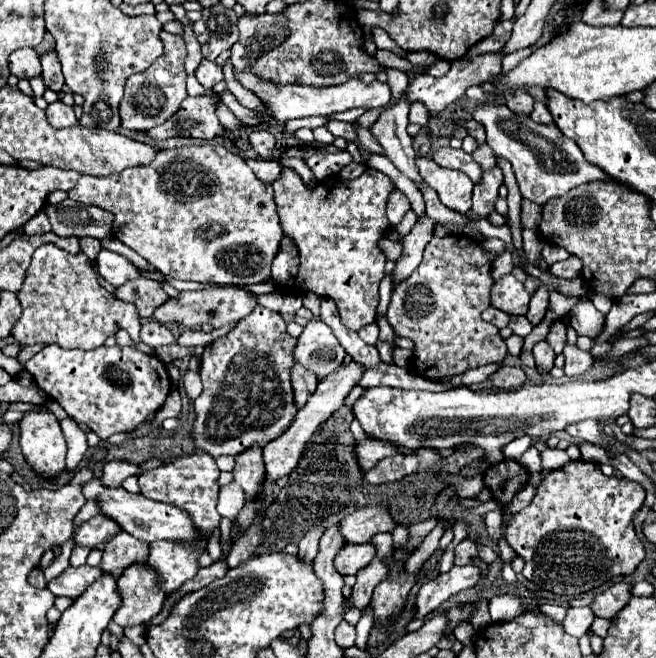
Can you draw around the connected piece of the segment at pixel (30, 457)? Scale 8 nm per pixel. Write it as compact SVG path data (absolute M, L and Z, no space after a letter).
M42 408L20 420L20 446L30 468L44 478L56 478L66 468L66 442L56 416Z

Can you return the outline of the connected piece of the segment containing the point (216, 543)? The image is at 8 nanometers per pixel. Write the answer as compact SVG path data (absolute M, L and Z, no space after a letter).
M215 529L208 542L207 551L210 554L213 562L218 561L222 556L222 549L220 547L220 529Z

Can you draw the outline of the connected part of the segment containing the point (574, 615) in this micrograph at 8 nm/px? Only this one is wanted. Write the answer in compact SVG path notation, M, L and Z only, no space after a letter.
M586 606L584 608L568 608L568 614L566 614L562 626L570 636L580 638L590 630L592 622L594 622L594 614L590 608L586 608Z

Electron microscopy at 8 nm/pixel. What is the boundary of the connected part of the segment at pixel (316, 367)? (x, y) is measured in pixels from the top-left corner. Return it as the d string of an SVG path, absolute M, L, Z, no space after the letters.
M310 320L294 348L294 360L312 370L318 378L334 372L344 356L346 350L322 320Z

